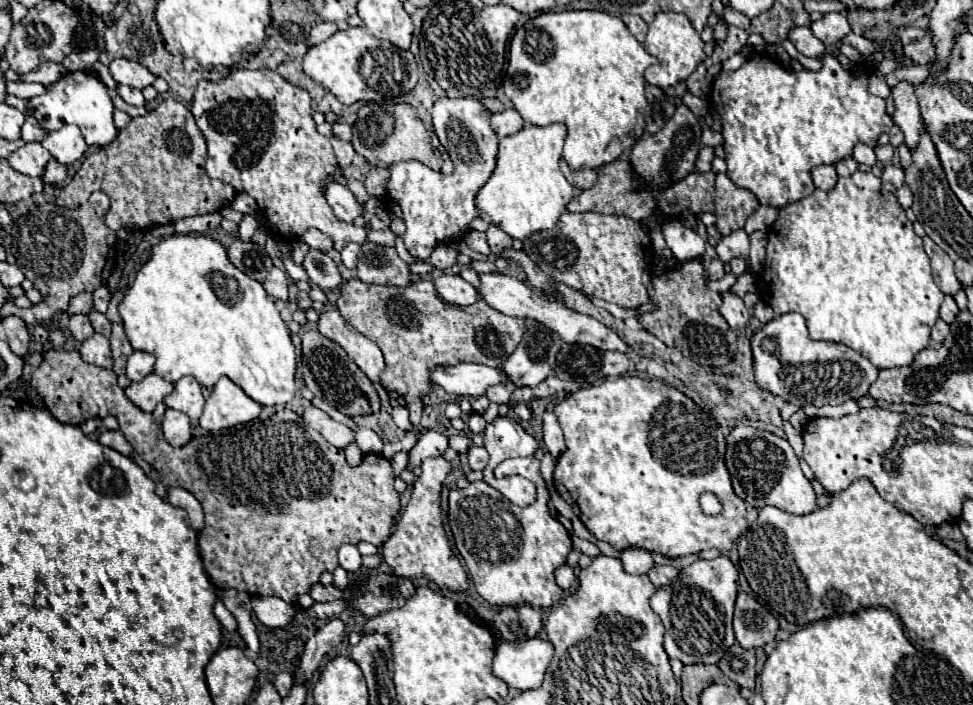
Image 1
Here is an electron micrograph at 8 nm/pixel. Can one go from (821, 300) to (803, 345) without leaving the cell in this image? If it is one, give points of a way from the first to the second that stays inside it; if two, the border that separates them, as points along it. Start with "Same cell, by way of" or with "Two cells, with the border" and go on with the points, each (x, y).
Two cells, with the border (775, 316), (791, 312), (800, 313), (800, 315), (806, 318), (809, 336), (812, 339), (833, 341), (846, 345)

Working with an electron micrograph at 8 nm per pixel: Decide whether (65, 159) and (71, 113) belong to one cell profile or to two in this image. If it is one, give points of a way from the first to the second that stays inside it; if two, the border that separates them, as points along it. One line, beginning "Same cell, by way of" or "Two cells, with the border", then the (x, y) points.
Two cells, with the border (49, 132), (57, 131), (65, 126), (65, 124), (74, 124), (79, 127), (83, 138), (89, 146)

